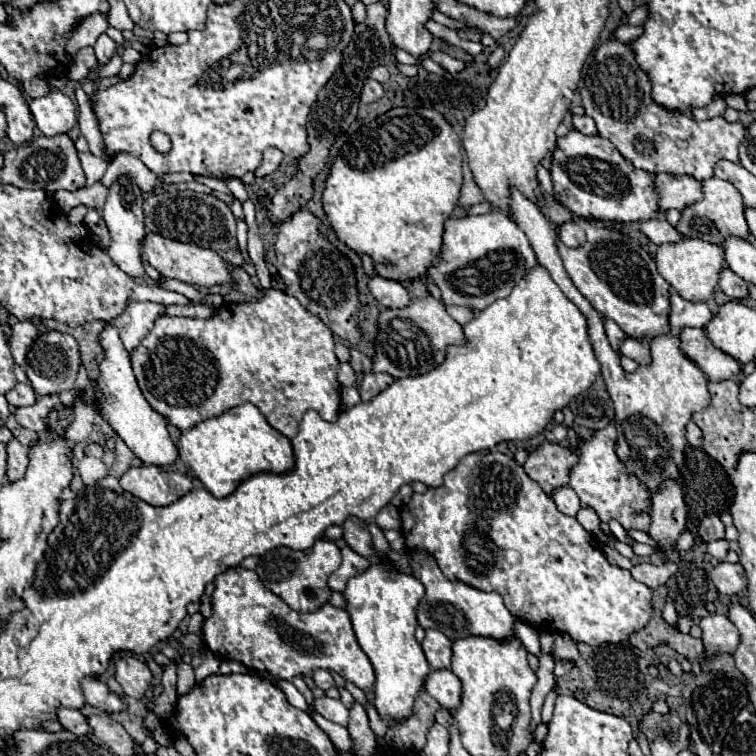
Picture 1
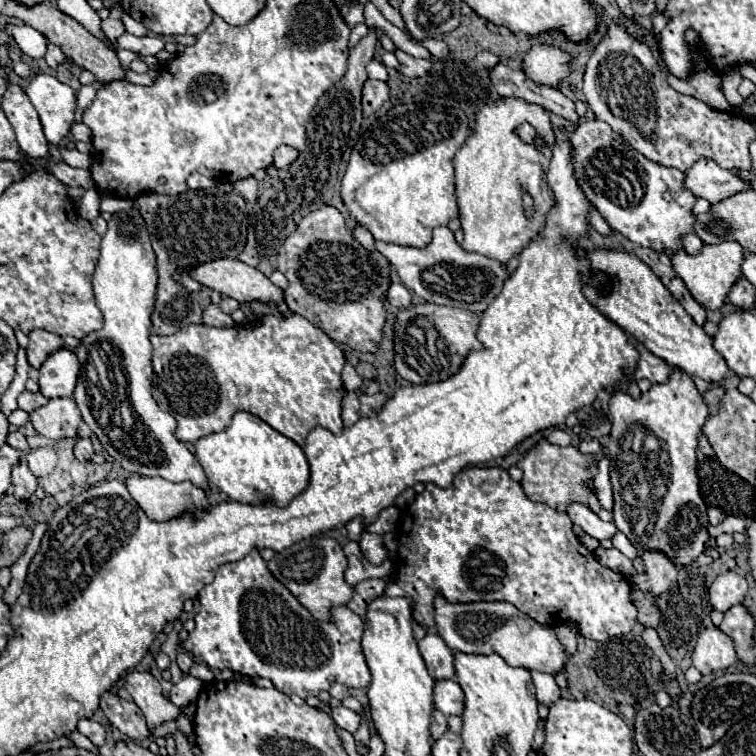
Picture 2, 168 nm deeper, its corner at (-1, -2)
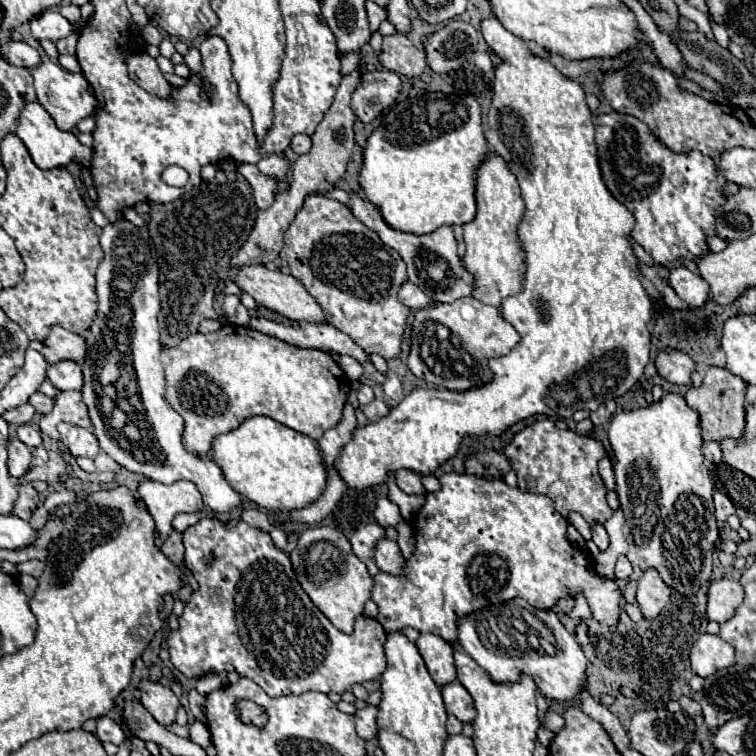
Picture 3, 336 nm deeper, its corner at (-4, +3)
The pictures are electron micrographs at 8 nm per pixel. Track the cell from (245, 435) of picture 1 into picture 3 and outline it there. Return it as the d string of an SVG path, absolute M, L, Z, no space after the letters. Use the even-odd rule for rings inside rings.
M250 417L238 429L216 437L212 457L230 485L268 511L292 511L314 503L326 489L326 469L318 443L270 417Z

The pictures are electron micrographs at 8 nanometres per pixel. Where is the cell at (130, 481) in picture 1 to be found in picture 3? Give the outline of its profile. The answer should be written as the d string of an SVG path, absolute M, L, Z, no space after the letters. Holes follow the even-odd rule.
M146 479L140 483L138 491L140 491L140 497L144 499L144 503L148 505L150 515L156 521L159 536L155 540L155 544L159 548L172 531L170 523L172 523L174 515L198 513L204 507L200 491L190 481L178 481L172 485L164 485L164 483Z

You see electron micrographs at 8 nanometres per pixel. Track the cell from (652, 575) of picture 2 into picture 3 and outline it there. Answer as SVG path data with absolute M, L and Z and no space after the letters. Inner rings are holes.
M654 569L644 571L642 577L638 579L638 593L636 593L636 601L644 619L656 619L660 611L668 605L670 593L672 593L670 587L658 577Z

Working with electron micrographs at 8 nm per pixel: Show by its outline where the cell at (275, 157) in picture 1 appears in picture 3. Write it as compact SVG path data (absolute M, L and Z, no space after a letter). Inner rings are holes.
M296 135L296 137L292 139L292 149L294 149L298 155L310 151L310 147L312 147L312 139L310 139L308 135Z

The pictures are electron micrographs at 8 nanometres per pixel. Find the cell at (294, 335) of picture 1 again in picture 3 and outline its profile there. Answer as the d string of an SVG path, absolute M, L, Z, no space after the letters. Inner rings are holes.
M224 325L208 335L194 333L178 347L162 349L162 363L166 369L166 399L186 421L184 447L200 457L212 451L214 437L236 429L242 421L254 415L272 417L298 433L320 439L326 429L340 421L350 391L350 379L346 379L344 371L326 351L298 349L276 337L238 325Z

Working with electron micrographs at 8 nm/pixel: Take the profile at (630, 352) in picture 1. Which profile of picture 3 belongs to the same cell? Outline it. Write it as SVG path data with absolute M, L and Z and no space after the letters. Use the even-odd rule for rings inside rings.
M662 351L656 357L656 369L658 373L676 385L692 385L692 371L696 369L696 363L688 353L682 351Z

